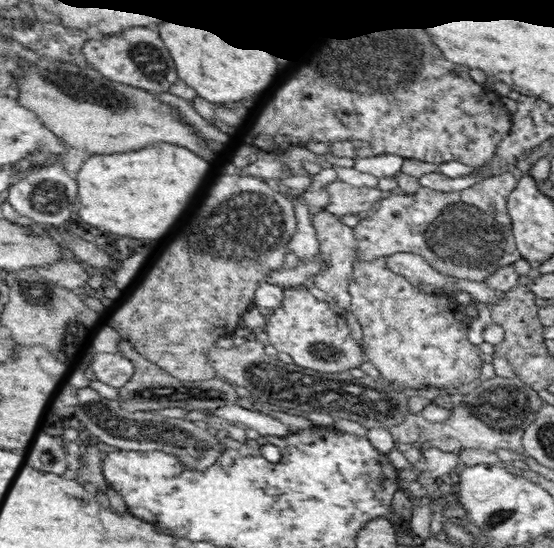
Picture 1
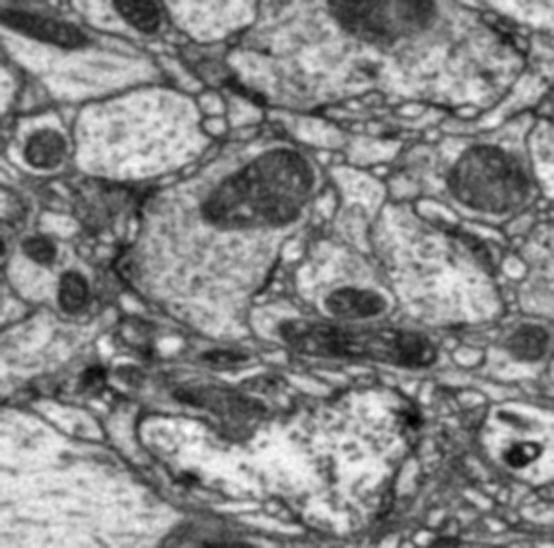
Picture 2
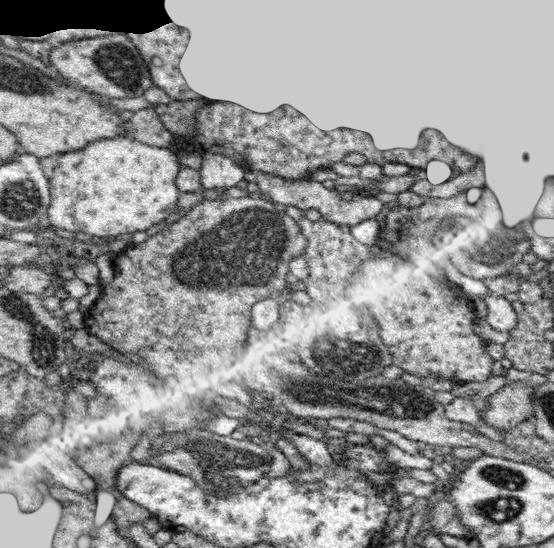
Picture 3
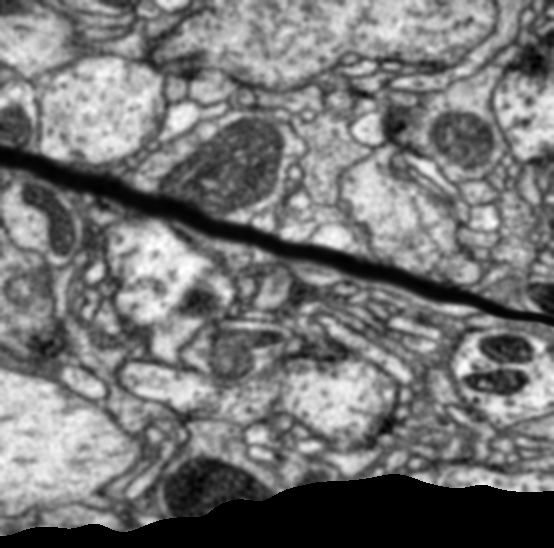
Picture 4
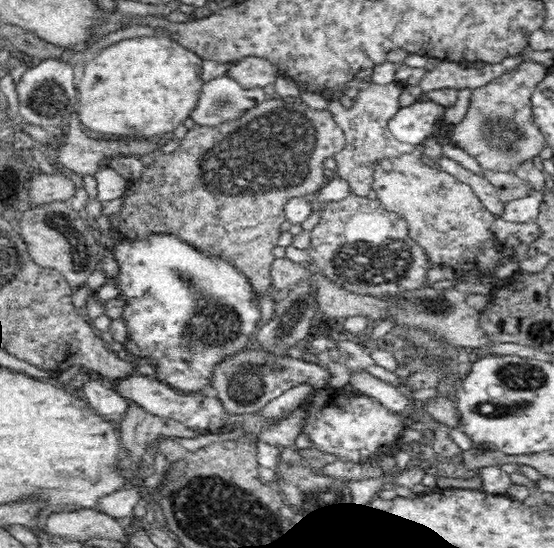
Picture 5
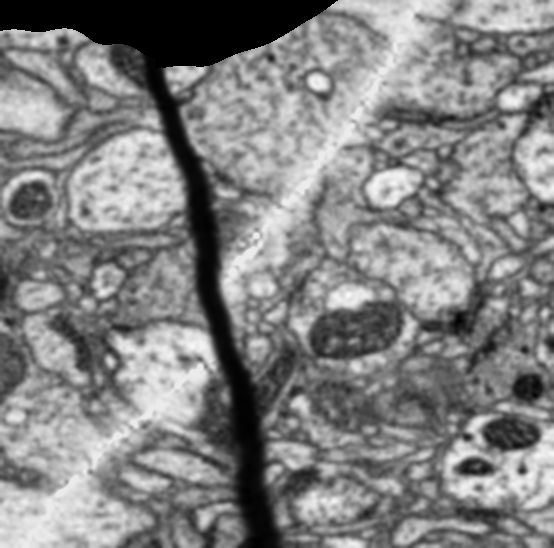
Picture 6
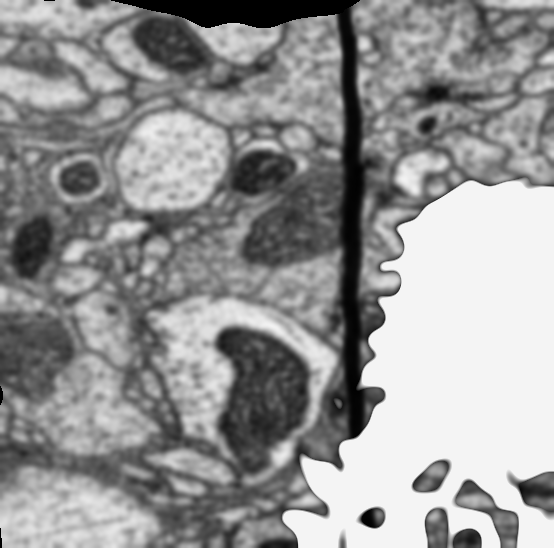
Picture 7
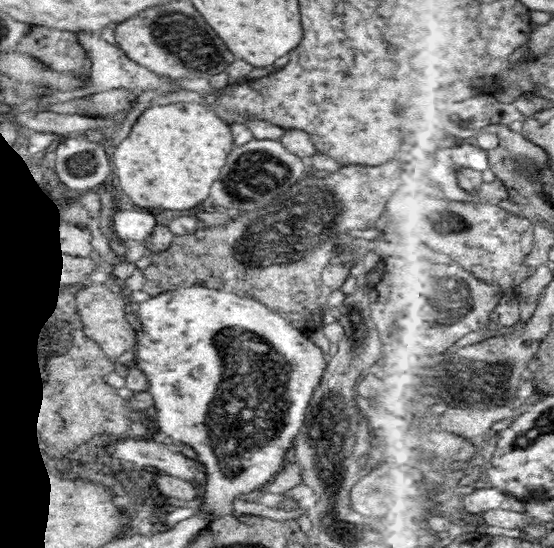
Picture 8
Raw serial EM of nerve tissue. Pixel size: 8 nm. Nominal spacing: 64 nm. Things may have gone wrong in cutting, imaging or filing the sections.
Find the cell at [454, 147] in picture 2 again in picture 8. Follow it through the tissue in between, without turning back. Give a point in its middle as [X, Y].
[553, 128]

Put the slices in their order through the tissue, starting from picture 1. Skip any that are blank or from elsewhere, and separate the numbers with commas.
1, 2, 3, 4, 5, 6, 7, 8

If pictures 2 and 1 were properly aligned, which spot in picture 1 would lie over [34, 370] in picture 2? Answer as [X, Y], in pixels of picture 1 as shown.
[24, 416]

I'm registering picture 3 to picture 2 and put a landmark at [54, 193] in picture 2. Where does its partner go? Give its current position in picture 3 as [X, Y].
[30, 247]

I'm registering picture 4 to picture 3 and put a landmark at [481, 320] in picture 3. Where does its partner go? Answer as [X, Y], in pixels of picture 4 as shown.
[466, 227]

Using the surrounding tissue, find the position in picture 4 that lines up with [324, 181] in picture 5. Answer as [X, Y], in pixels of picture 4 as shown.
[288, 191]

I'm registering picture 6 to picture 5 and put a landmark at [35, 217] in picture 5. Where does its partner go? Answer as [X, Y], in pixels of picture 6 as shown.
[33, 321]

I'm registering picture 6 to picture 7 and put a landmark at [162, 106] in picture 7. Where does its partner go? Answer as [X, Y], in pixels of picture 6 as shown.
[127, 126]

